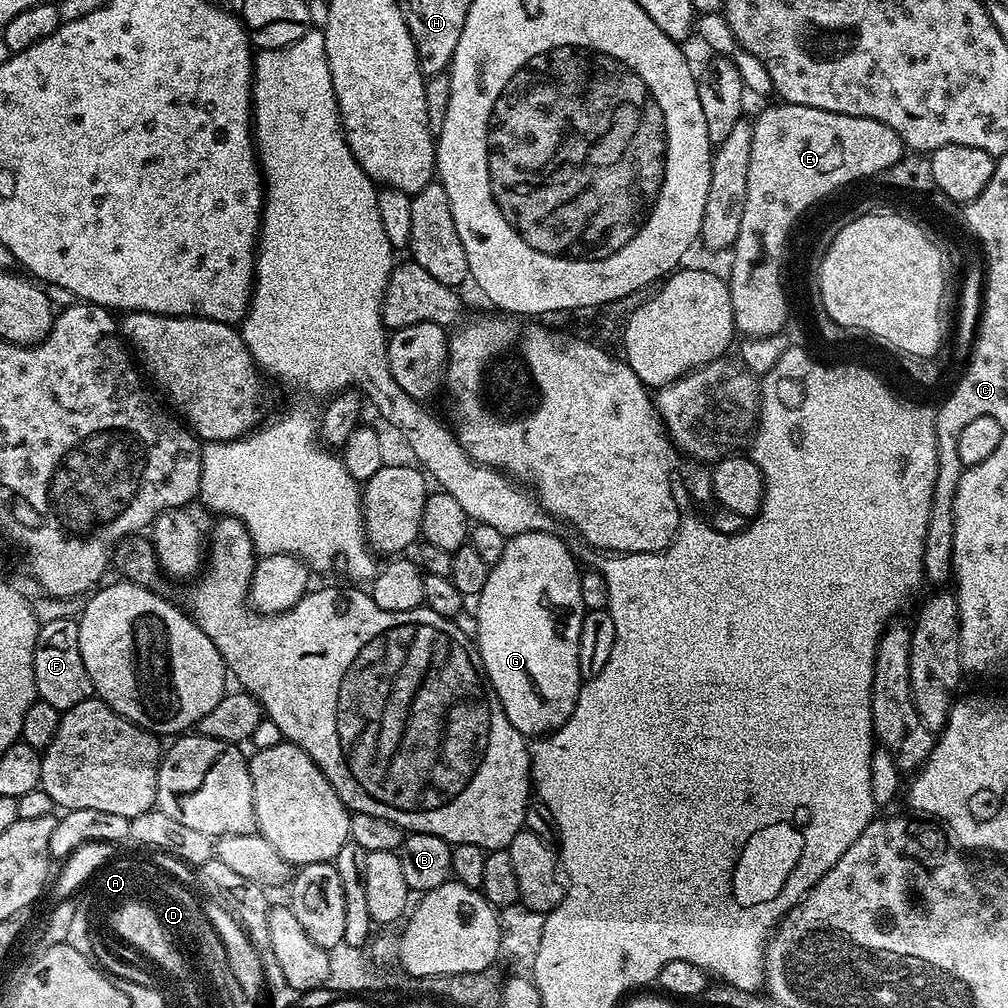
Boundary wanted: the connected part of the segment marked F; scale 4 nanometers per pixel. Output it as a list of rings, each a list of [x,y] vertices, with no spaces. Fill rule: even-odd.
[[[60,616],[57,620],[44,620],[36,635],[34,646],[34,682],[39,699],[50,702],[62,714],[69,712],[78,702],[93,695],[90,674],[82,666],[82,650],[78,650],[78,623]]]

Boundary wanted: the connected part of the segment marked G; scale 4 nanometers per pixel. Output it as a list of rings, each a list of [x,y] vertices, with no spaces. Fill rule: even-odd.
[[[549,530],[507,537],[502,558],[489,567],[486,586],[482,586],[474,608],[478,624],[474,643],[480,651],[482,666],[506,718],[525,738],[539,738],[561,728],[574,710],[582,683],[578,670],[578,638],[586,611],[580,585],[582,568],[554,533]]]

